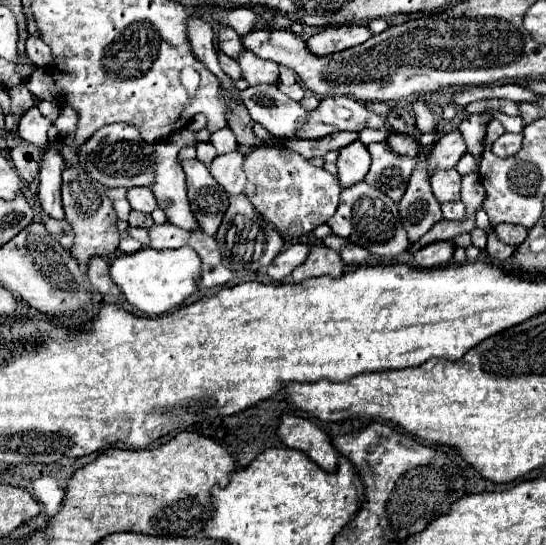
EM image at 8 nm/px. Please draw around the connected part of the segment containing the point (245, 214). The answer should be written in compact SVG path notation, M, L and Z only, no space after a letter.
M235 195L229 199L229 209L223 217L223 223L215 239L225 267L233 271L251 271L251 273L259 271L261 267L267 267L275 259L275 255L283 249L281 233L255 211L253 203L245 195Z

